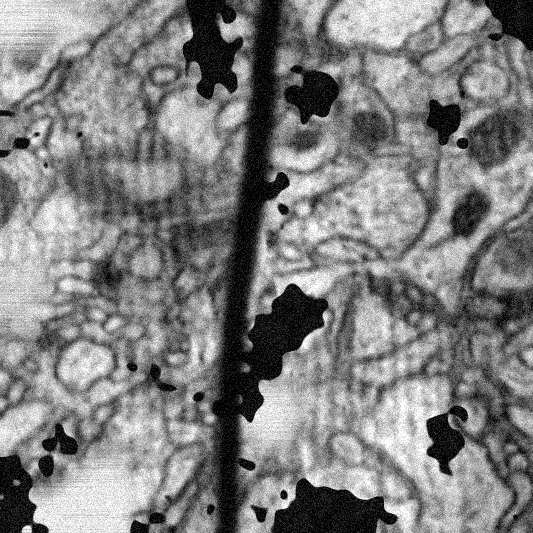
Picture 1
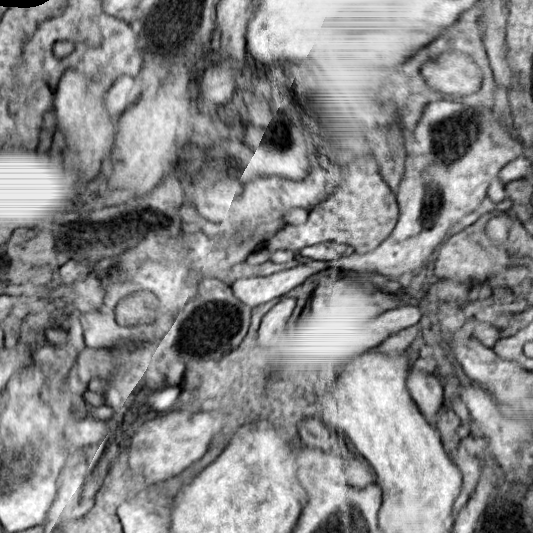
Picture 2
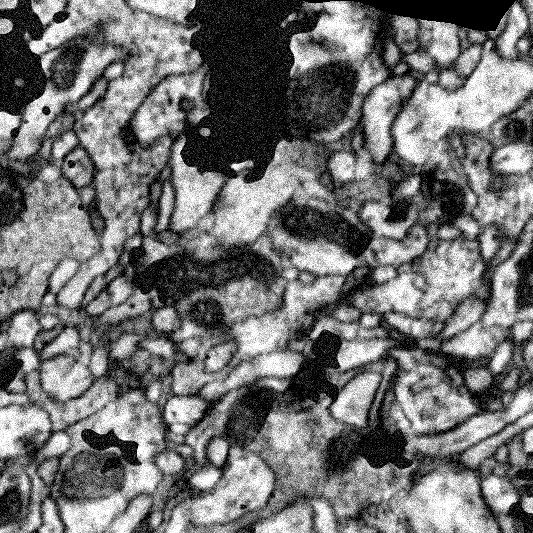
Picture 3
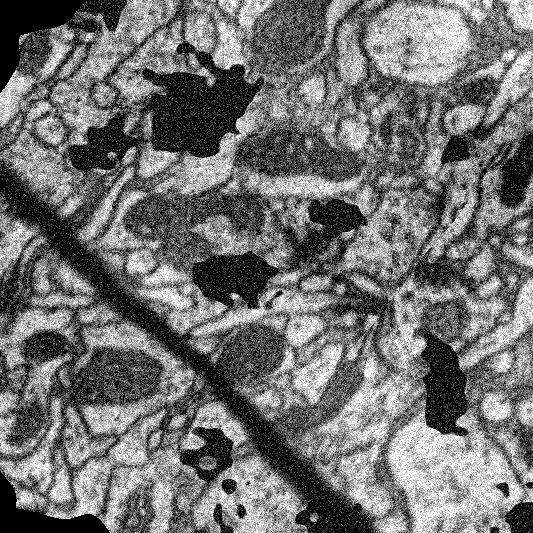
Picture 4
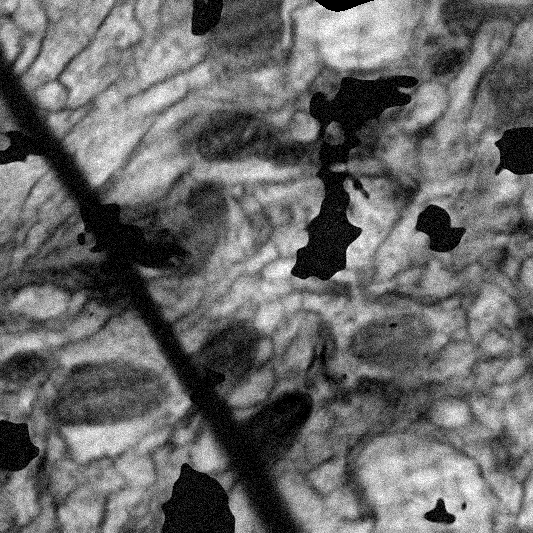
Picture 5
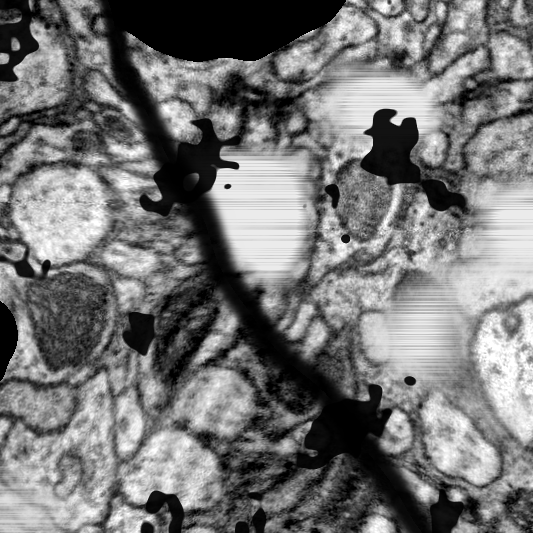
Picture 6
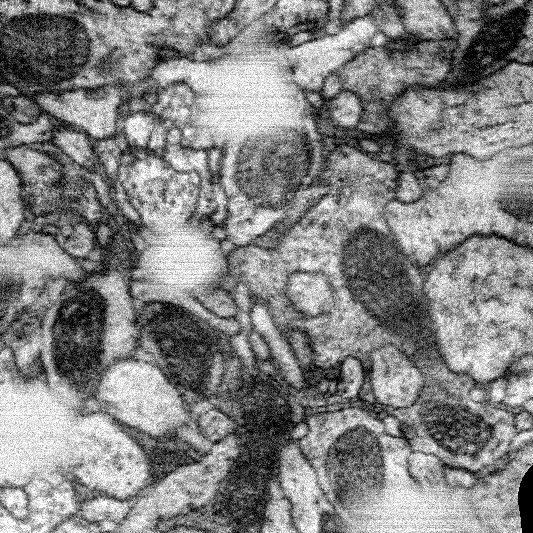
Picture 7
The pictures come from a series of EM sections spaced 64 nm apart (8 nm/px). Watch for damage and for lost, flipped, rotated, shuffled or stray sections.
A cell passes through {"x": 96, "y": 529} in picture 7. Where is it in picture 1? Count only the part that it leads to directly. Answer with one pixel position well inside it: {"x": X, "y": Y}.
{"x": 64, "y": 140}

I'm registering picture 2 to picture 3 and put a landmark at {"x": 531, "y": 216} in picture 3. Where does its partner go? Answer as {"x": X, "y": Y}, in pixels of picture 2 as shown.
{"x": 420, "y": 122}

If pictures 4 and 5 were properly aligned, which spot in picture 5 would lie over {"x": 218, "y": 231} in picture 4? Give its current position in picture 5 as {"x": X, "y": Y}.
{"x": 182, "y": 224}

